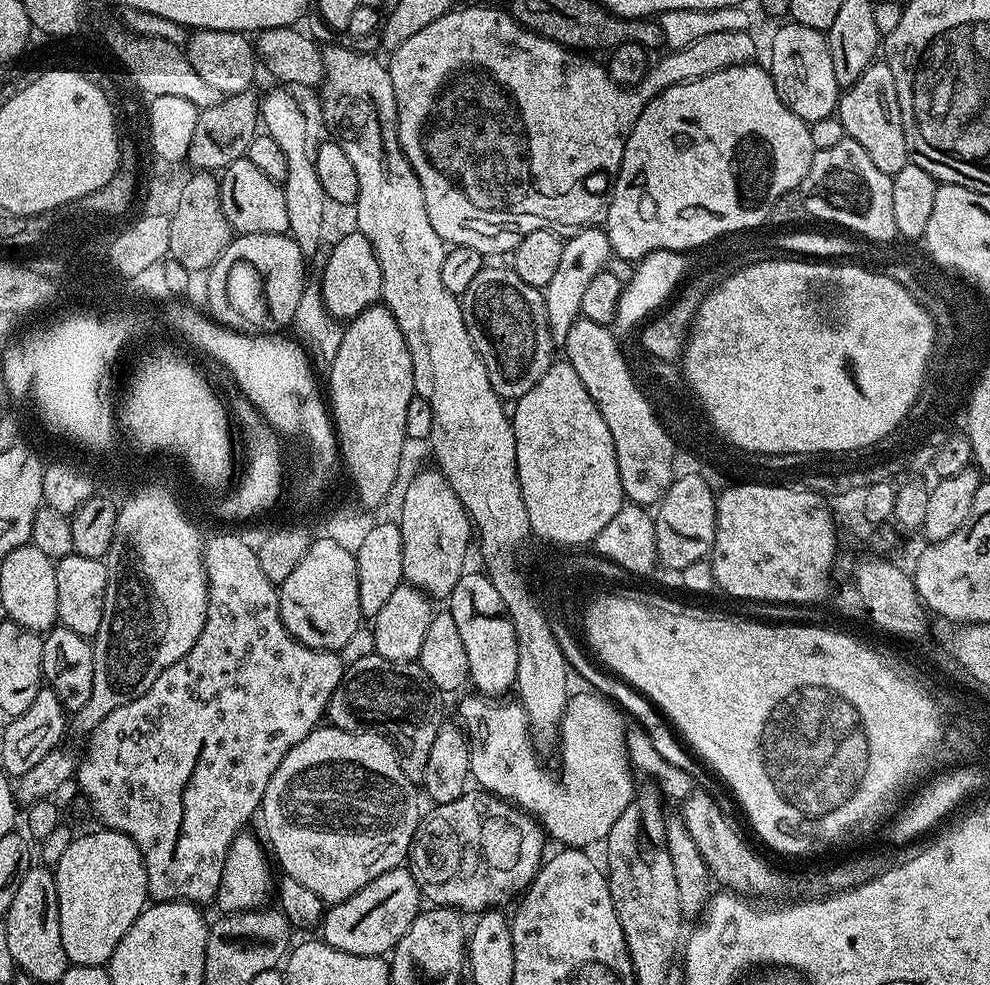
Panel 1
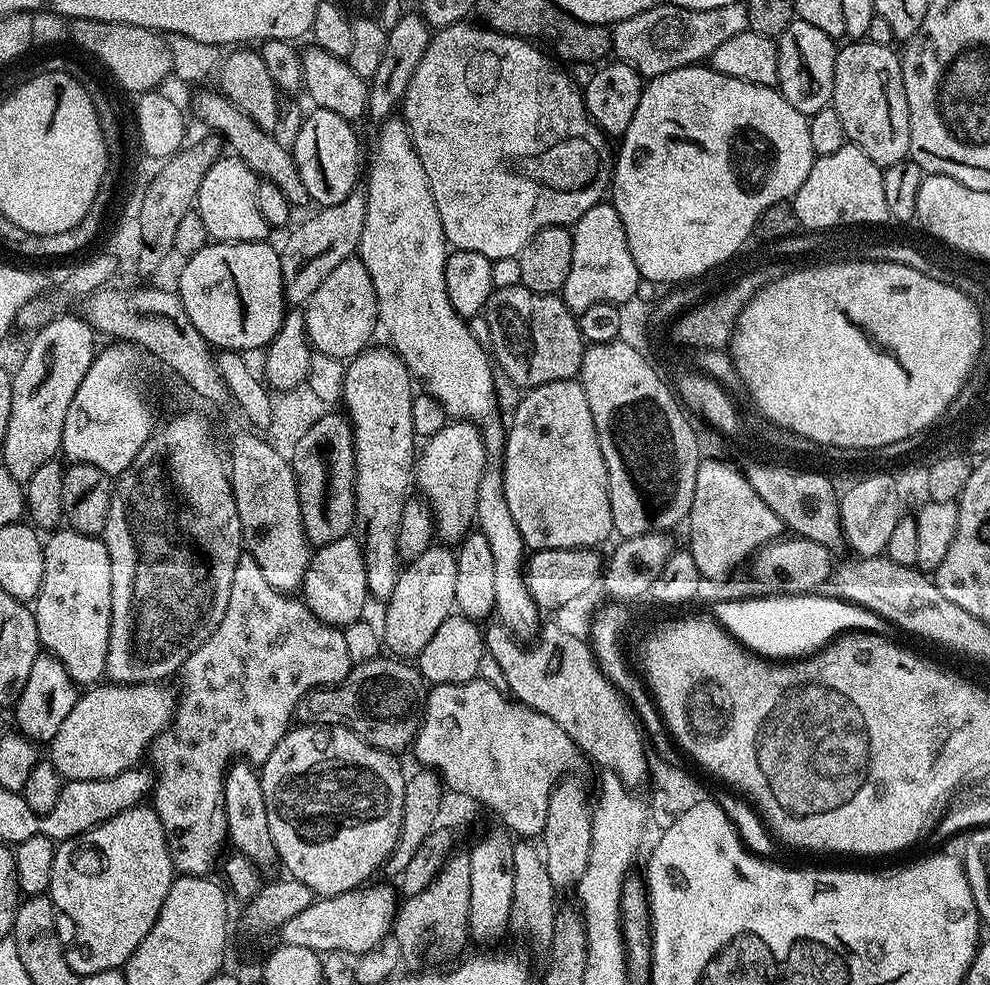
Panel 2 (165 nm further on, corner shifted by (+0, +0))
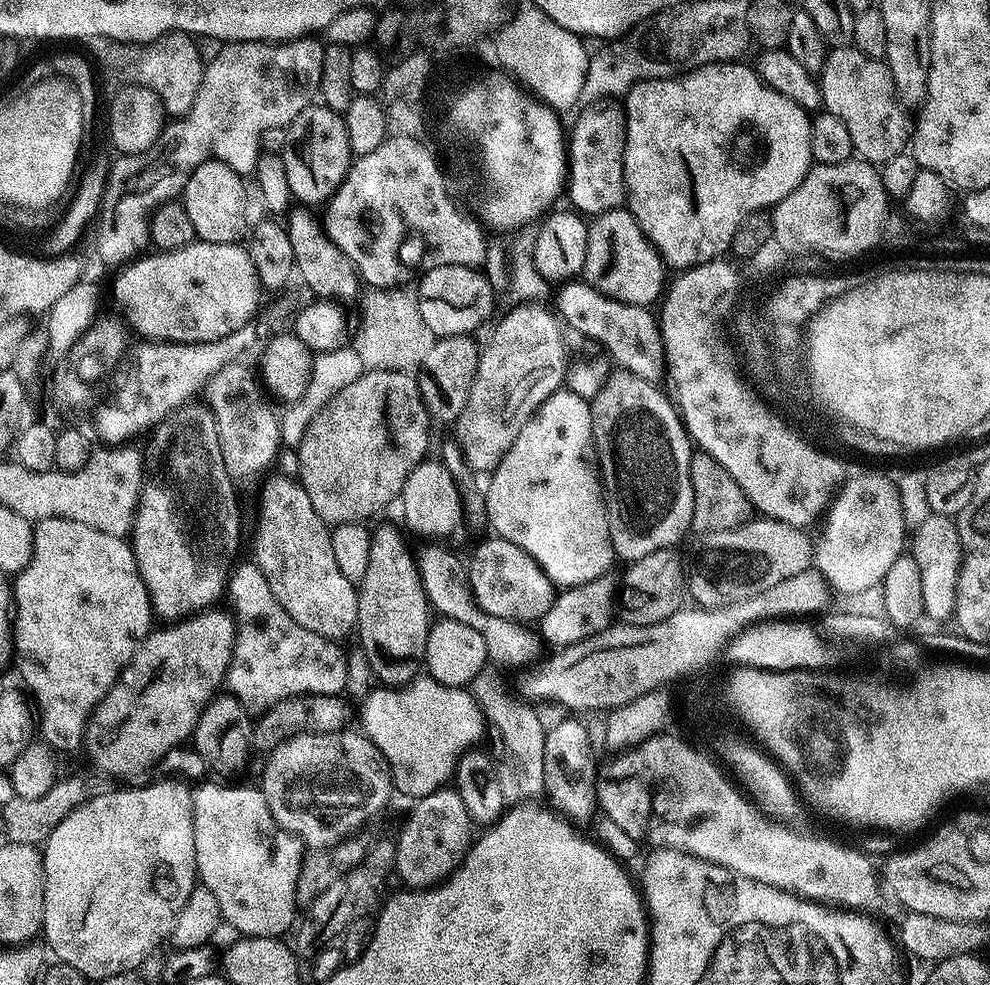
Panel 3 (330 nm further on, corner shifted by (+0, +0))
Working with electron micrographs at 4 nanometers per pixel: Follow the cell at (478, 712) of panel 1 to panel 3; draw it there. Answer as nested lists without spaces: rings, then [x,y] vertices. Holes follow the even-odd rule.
[[[417,675],[409,684],[376,686],[362,700],[363,735],[378,746],[392,773],[392,787],[411,798],[429,796],[455,777],[460,759],[484,736],[486,719],[471,691],[451,688],[430,675]]]

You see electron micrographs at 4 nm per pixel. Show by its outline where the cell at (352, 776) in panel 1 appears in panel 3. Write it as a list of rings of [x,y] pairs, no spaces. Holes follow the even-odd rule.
[[[359,731],[351,732],[307,732],[301,736],[282,742],[267,753],[264,764],[264,777],[258,787],[266,798],[270,814],[282,830],[295,836],[301,845],[312,850],[331,850],[337,844],[355,837],[356,832],[367,820],[372,820],[394,796],[392,773],[388,770],[386,758],[374,746],[374,742]]]

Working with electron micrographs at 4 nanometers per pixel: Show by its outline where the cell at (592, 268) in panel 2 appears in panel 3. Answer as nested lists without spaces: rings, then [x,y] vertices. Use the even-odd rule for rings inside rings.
[[[621,206],[603,212],[588,225],[586,262],[582,273],[583,283],[618,302],[647,308],[661,299],[666,288],[666,265],[654,245],[644,237],[644,231],[627,207]]]

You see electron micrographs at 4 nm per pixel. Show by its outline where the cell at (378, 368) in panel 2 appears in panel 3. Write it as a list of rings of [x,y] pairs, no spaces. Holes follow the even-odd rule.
[[[384,524],[372,532],[370,562],[357,591],[358,648],[369,660],[373,677],[384,686],[403,686],[416,679],[424,662],[430,627],[430,605],[420,580],[420,565],[404,541],[405,533],[397,528]]]

